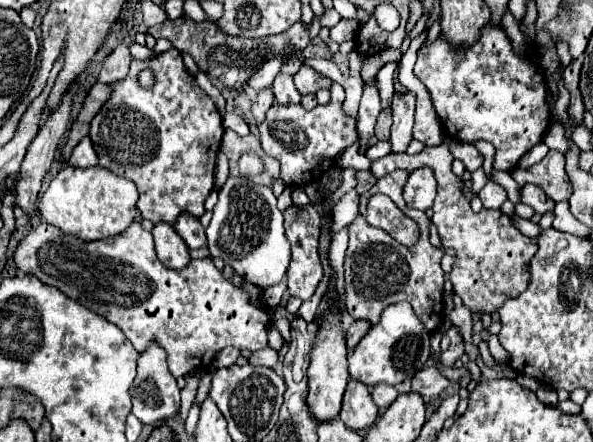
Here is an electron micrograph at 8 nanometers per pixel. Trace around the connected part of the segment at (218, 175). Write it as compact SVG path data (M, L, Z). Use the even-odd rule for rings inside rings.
M218 153L218 159L216 159L216 171L214 171L214 189L220 189L228 179L228 159Z

